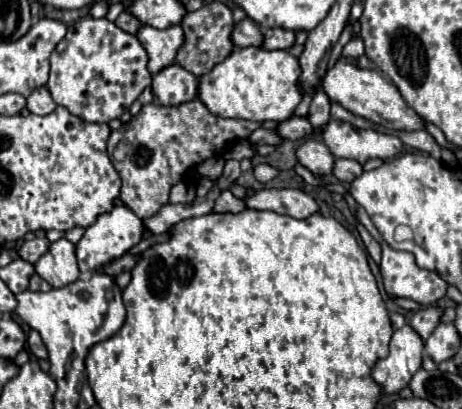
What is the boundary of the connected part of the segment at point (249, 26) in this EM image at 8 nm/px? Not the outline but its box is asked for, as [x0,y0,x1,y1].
[232,18,260,48]

